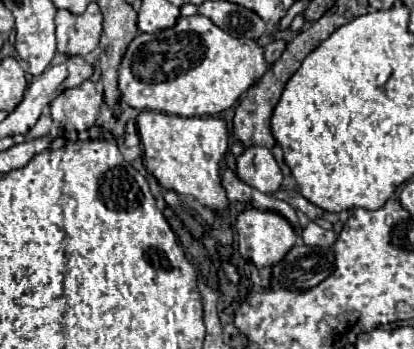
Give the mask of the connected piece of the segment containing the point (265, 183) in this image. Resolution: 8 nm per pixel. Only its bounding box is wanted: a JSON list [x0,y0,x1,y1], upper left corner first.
[237,146,283,192]

